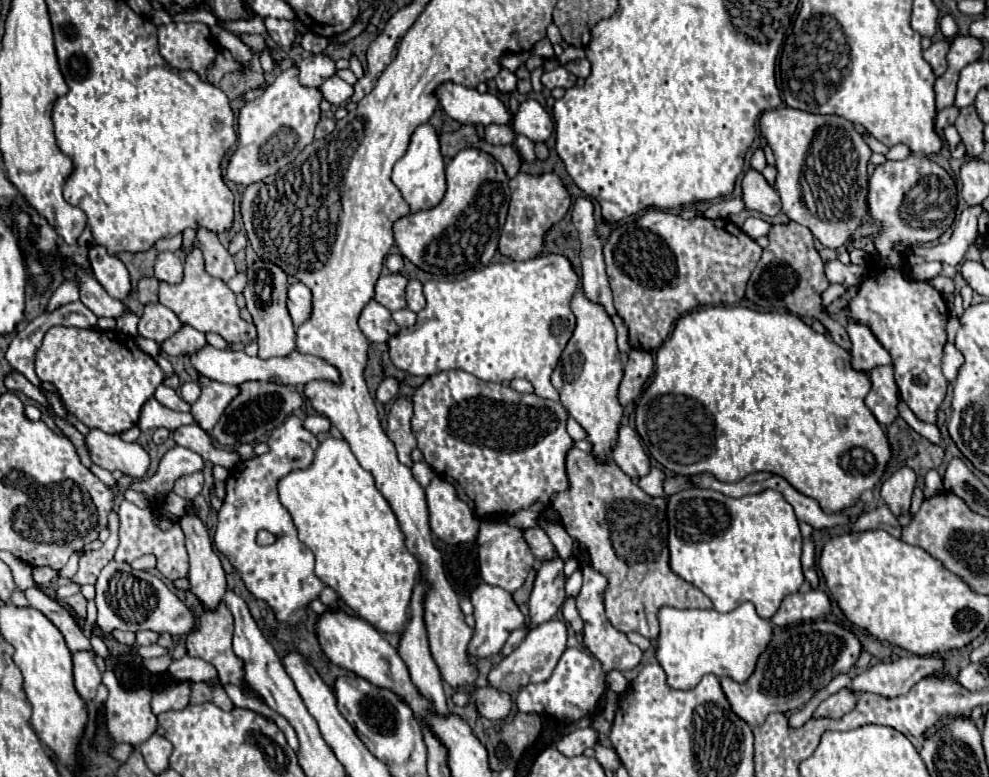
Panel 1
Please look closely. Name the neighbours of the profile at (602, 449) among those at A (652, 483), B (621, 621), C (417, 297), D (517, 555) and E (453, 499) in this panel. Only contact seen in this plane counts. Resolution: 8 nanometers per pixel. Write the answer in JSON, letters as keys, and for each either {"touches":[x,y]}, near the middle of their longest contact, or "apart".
{"A":"apart","B":{"touches":[597,460]},"C":"apart","D":"apart","E":"apart"}

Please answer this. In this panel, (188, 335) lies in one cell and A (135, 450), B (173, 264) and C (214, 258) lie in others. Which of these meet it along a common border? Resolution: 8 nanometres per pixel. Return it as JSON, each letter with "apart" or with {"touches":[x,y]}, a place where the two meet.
{"A":"apart","B":"apart","C":"apart"}

